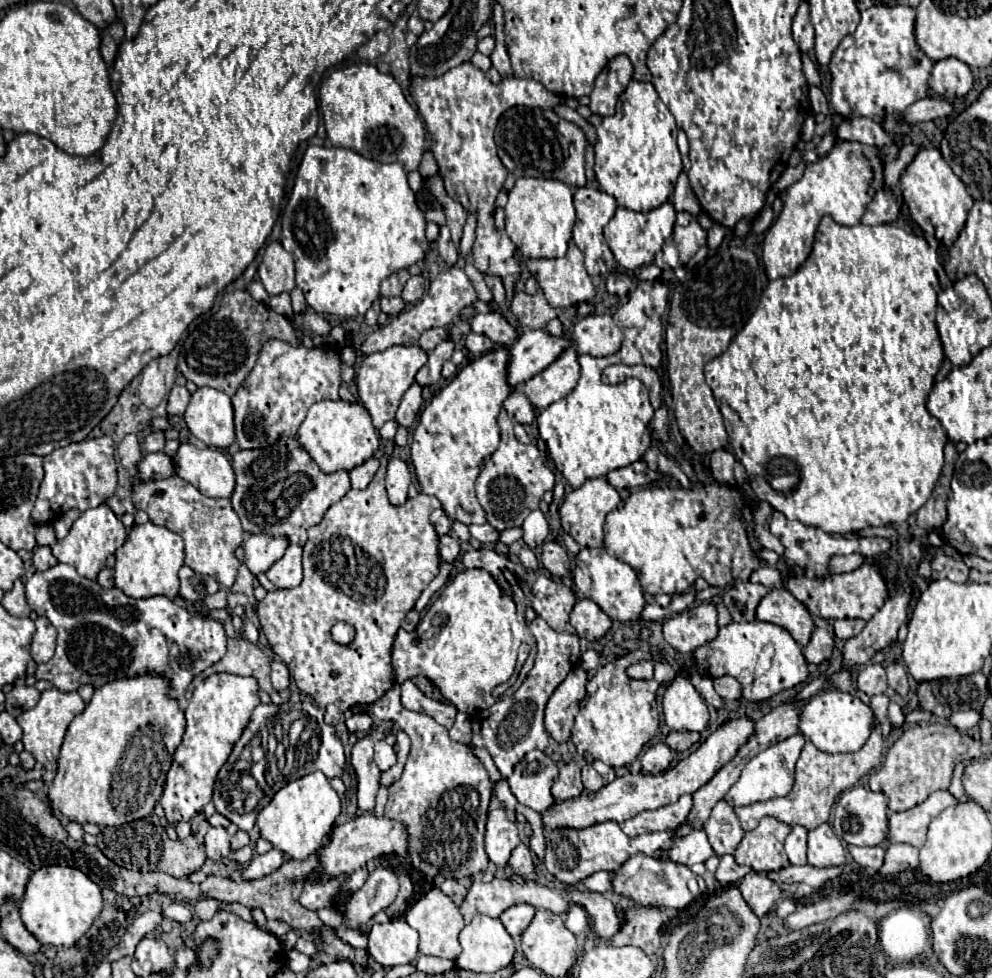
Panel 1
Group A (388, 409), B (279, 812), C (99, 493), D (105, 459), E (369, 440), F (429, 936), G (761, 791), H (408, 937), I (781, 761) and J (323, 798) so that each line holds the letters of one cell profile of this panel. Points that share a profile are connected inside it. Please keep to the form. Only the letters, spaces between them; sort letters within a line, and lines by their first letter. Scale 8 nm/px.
A
B J
C D
E
F
G I
H

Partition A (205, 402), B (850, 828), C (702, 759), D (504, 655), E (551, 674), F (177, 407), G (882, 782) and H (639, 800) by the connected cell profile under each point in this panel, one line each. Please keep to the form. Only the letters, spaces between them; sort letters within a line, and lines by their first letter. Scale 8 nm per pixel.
A
B
C H
D
E
F
G

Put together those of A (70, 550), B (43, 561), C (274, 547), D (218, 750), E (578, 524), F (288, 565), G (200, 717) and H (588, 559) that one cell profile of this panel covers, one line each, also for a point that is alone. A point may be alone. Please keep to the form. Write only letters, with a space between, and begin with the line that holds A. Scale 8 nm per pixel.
A
B
C
D G
E
F
H

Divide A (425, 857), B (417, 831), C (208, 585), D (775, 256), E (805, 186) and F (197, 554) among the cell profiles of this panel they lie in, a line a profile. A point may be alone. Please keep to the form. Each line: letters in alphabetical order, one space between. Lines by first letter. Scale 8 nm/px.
A B
C
D E
F

